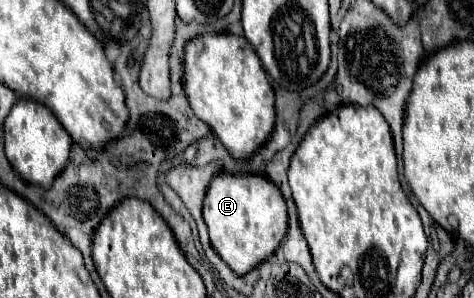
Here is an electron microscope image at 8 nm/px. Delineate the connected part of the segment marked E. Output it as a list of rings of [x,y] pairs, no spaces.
[[[219,174],[209,186],[203,210],[211,246],[235,274],[245,274],[265,262],[287,234],[287,206],[281,190],[257,174]]]

